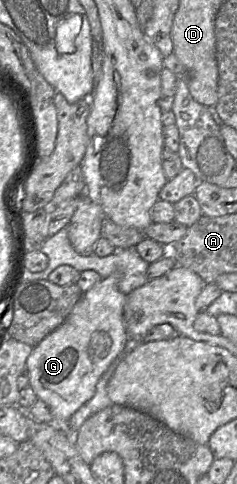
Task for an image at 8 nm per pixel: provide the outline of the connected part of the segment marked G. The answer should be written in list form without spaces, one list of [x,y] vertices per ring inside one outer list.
[[[114,272],[84,292],[65,322],[34,346],[26,360],[29,386],[34,390],[37,398],[50,407],[53,421],[49,424],[54,424],[62,432],[68,432],[71,416],[93,397],[100,377],[120,356],[129,339],[123,319],[126,295],[118,289],[118,283],[121,279],[122,274]]]

